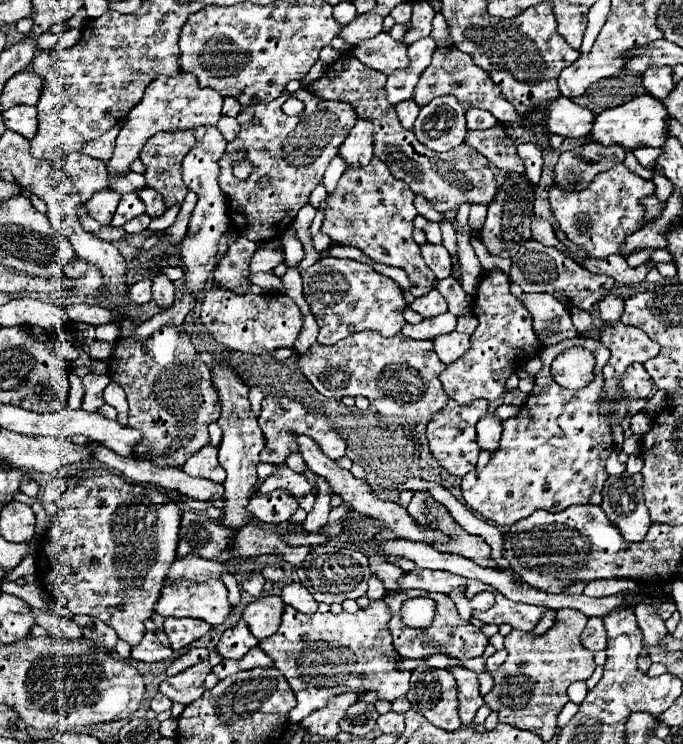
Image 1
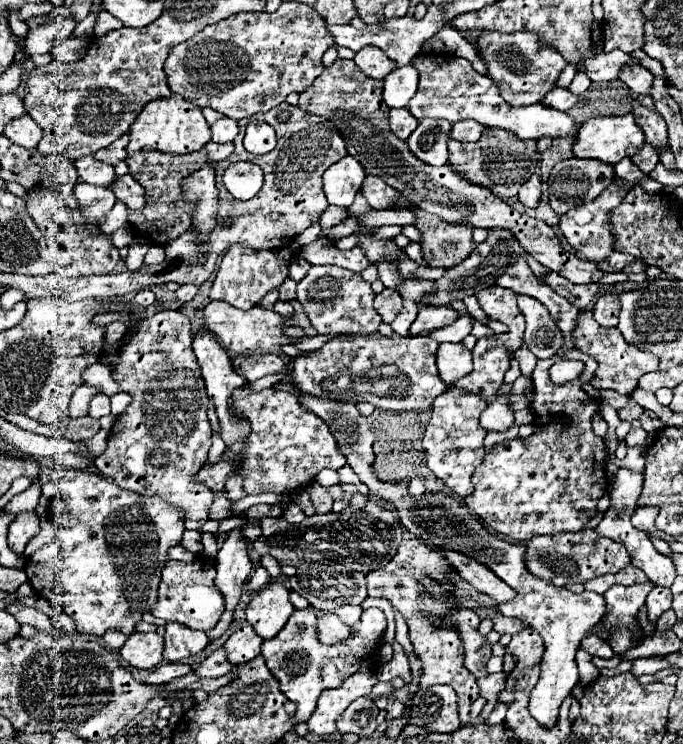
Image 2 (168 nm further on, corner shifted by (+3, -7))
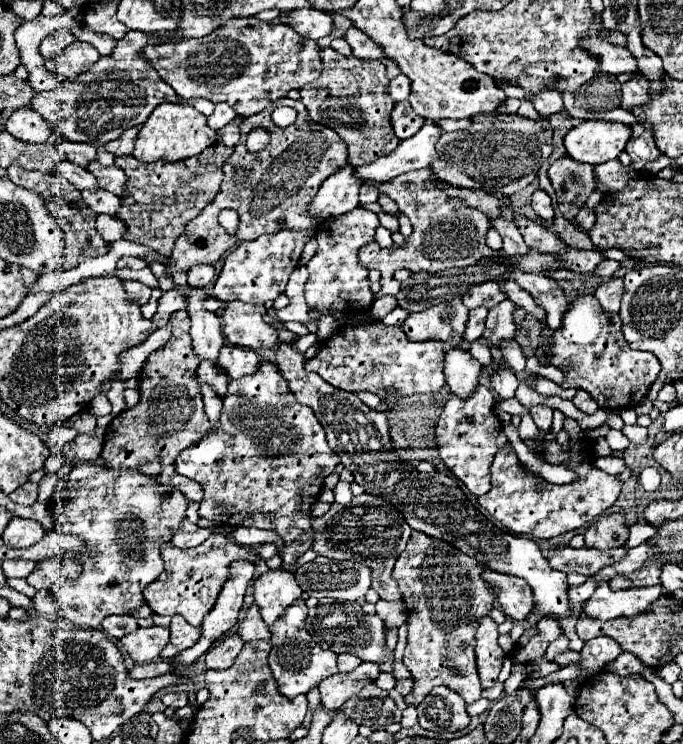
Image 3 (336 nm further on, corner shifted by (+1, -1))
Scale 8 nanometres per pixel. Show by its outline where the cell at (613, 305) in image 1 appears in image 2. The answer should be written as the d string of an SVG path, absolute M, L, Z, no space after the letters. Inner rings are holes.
M603 293L595 307L593 307L593 315L595 321L603 327L615 327L617 325L617 315L619 315L619 295L617 293Z

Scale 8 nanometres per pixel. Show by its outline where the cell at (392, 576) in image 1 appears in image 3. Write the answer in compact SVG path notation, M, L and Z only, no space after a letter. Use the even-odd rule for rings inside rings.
M419 531L411 533L405 551L393 567L393 579L399 585L407 605L407 649L403 663L415 681L413 691L405 697L417 705L435 685L457 689L465 703L481 697L481 681L475 667L475 629L477 621L493 609L493 589L481 581L483 565L465 553L459 553L447 541L435 541Z

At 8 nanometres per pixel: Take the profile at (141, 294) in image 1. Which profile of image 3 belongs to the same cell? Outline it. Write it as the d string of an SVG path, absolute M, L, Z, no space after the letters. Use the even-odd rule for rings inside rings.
M125 281L123 283L127 287L127 297L131 297L131 301L139 301L139 305L147 303L151 297L151 289L139 281Z

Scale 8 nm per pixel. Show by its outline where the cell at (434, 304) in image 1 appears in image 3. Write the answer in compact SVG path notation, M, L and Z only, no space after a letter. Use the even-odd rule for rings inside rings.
M455 297L443 305L435 305L421 313L411 313L407 317L407 321L401 325L401 329L407 333L407 337L411 337L411 341L441 339L441 341L449 343L451 347L455 347L455 345L461 345L465 323L467 323L467 307L461 303L461 297Z

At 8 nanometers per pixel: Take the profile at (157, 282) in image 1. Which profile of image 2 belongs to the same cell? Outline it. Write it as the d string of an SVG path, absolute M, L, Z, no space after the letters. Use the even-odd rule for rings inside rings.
M159 309L153 317L130 316L136 314L104 313L96 315L93 322L107 325L114 321L128 320L129 335L127 345L121 347L121 363L113 371L113 379L121 385L125 393L133 397L133 403L117 417L115 425L111 427L107 449L103 455L95 459L95 467L105 475L111 477L119 487L137 491L145 497L161 497L169 503L179 505L185 511L185 527L187 529L201 529L209 519L209 507L213 503L213 493L193 481L193 475L203 467L207 461L207 451L211 447L211 425L207 419L207 391L191 349L191 325L189 319L181 311L167 311Z

